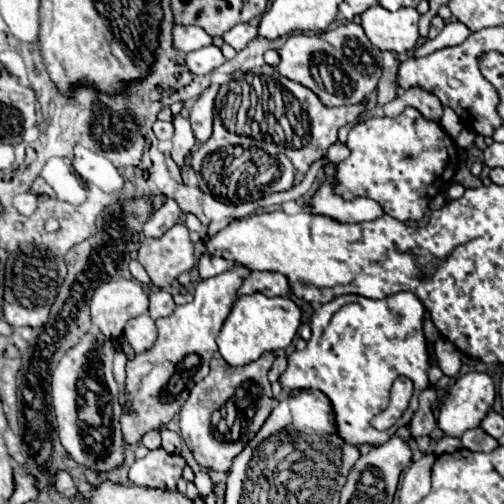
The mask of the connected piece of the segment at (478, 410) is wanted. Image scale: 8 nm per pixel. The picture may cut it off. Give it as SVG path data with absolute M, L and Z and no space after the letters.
M468 372L456 380L440 408L438 428L446 436L460 438L466 430L476 428L490 412L496 398L494 380L484 372Z

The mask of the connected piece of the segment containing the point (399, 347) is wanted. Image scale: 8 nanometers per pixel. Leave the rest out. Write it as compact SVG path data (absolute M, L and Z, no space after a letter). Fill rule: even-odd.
M398 292L382 300L370 300L356 294L338 296L312 316L312 338L302 352L294 350L288 356L288 368L280 374L280 384L290 390L322 390L334 406L338 434L348 444L384 444L394 436L400 424L380 432L370 420L386 410L392 382L398 376L406 376L414 382L412 414L418 408L418 394L430 386L422 318L424 306L412 292Z

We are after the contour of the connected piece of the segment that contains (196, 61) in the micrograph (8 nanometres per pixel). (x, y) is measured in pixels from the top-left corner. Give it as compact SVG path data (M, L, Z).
M214 44L186 54L186 66L194 74L208 74L208 72L212 72L214 68L218 68L224 62L226 62L226 58L224 58L222 50L218 46L214 46Z

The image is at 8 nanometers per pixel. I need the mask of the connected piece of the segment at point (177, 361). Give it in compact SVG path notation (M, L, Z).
M236 264L228 272L200 280L194 290L192 302L184 306L176 306L176 310L156 320L158 328L158 340L156 344L144 352L136 354L134 360L128 360L126 364L126 392L128 392L128 406L122 412L122 434L124 442L134 444L140 442L140 438L152 430L166 426L174 414L180 412L182 404L188 398L188 392L194 386L194 376L208 374L208 362L218 350L216 336L230 314L236 294L244 278L248 278L248 268Z

